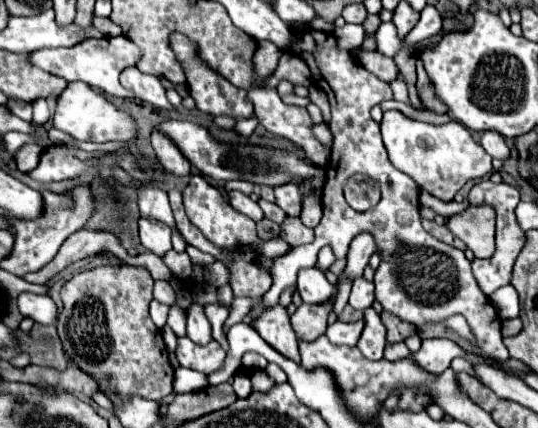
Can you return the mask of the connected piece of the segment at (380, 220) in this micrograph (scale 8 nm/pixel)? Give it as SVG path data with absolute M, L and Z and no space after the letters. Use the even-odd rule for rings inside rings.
M299 27L299 29L293 31L293 41L291 41L291 45L289 45L287 51L293 53L293 55L297 55L299 59L303 59L307 63L307 67L311 71L313 85L321 87L327 93L327 97L329 97L329 103L331 103L329 129L333 133L333 149L331 149L329 165L327 165L327 171L325 171L327 175L325 175L325 185L323 185L323 195L321 195L321 201L323 201L323 219L315 227L315 239L309 245L293 247L285 257L279 257L273 263L273 287L261 297L259 305L265 305L265 309L267 307L273 307L279 301L281 291L285 287L295 285L295 277L297 277L297 271L299 269L303 269L303 267L315 267L317 253L319 253L321 247L331 245L335 257L337 259L345 259L345 253L349 251L349 243L353 241L353 237L357 233L361 233L361 231L369 231L377 239L377 249L379 249L379 255L383 257L381 265L375 271L375 297L383 305L385 311L397 315L403 321L413 323L415 327L425 325L429 321L443 321L443 319L447 319L451 315L463 313L463 317L467 319L469 327L475 333L475 339L479 341L479 347L485 353L491 353L493 357L497 357L499 361L507 361L509 359L509 353L507 353L507 347L503 345L499 315L495 313L491 301L483 295L483 291L477 289L477 281L475 281L473 273L471 273L469 259L463 255L463 251L459 251L459 249L455 249L455 247L451 247L447 243L437 241L435 237L431 237L421 227L421 217L419 217L419 193L421 193L421 189L415 185L415 181L409 175L403 175L399 169L395 169L393 163L387 157L387 151L385 151L385 145L383 145L381 133L379 133L379 123L375 123L371 119L371 113L369 111L371 111L373 105L385 101L385 99L391 99L391 95L393 95L391 93L391 87L385 81L377 79L373 73L369 73L357 61L357 57L351 51L339 49L337 47L337 39L331 33L317 31L313 27ZM355 173L369 175L381 187L381 201L377 203L377 207L373 207L373 209L369 209L365 213L359 213L359 211L351 209L347 205L345 197L343 197L343 185Z

